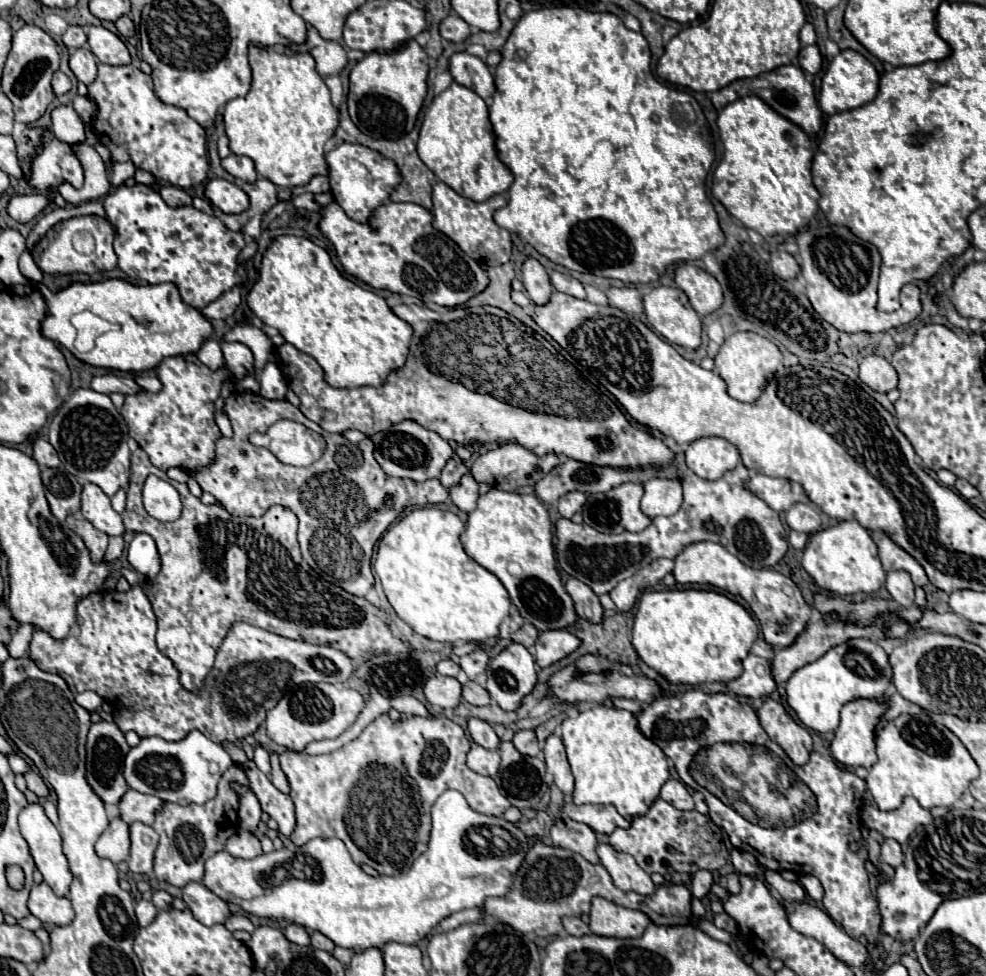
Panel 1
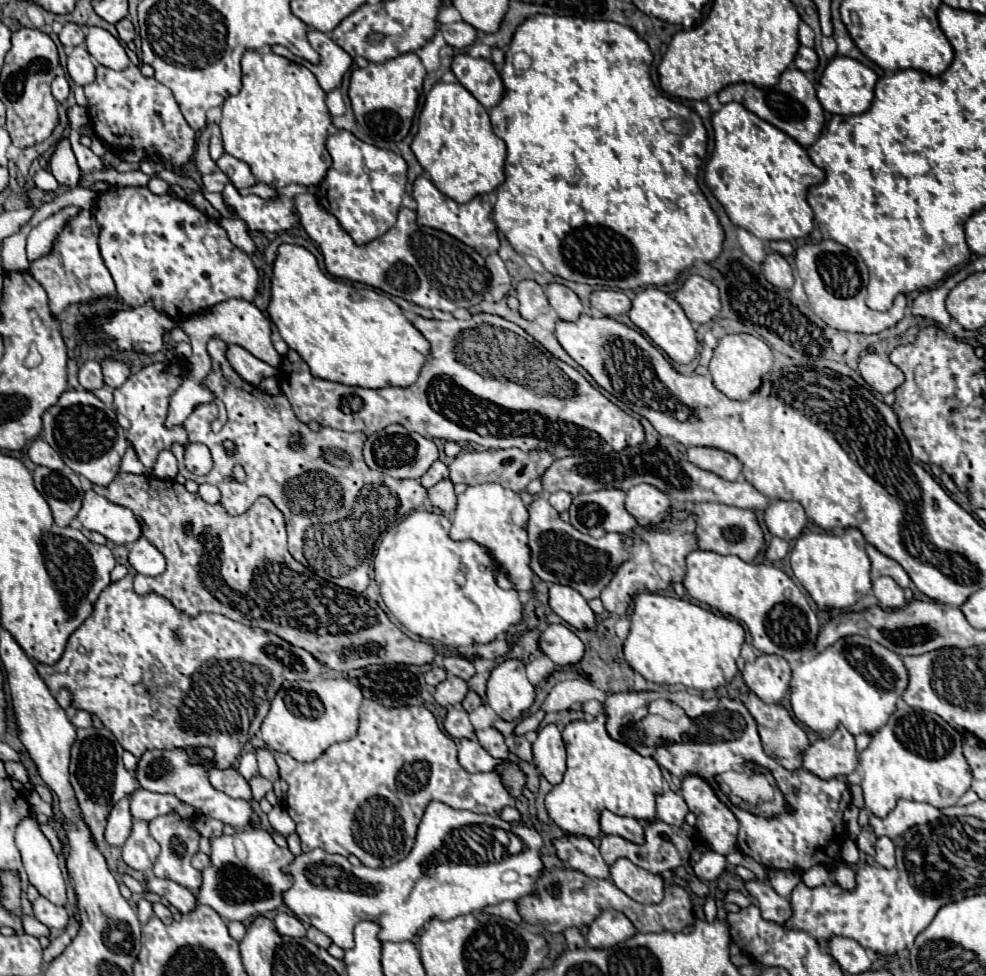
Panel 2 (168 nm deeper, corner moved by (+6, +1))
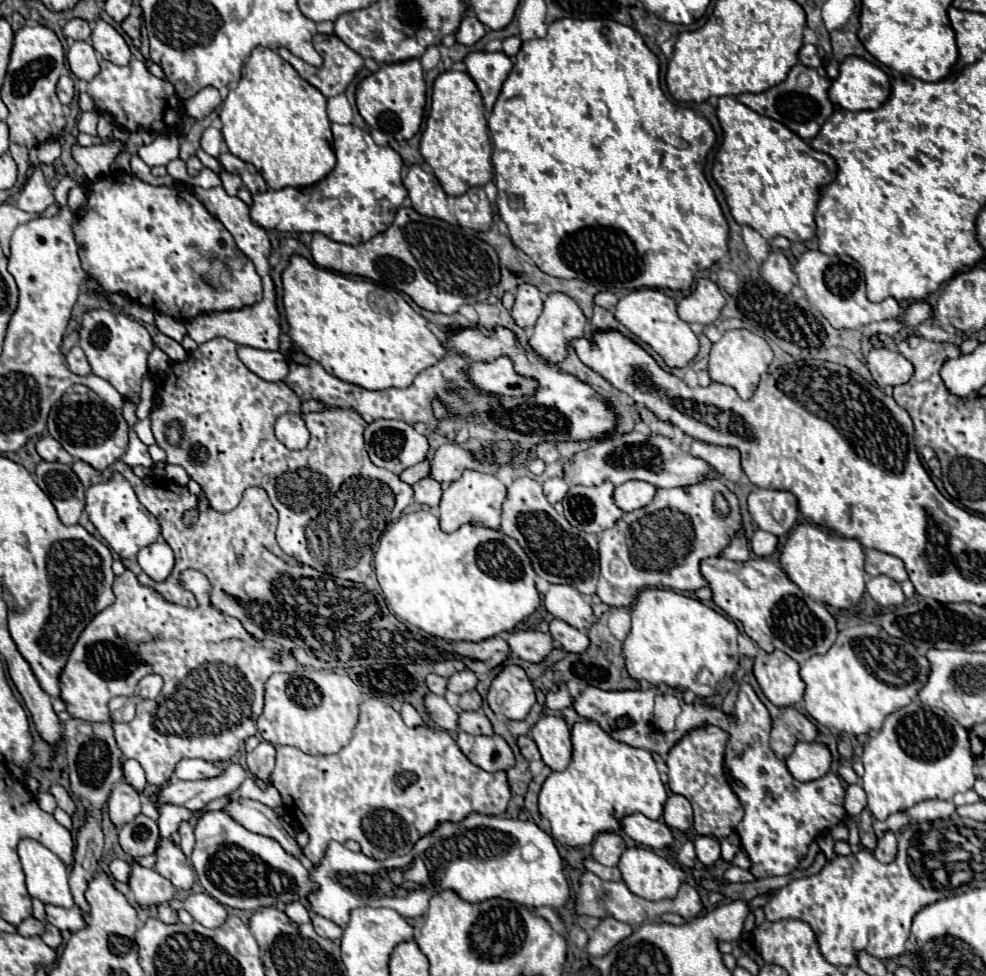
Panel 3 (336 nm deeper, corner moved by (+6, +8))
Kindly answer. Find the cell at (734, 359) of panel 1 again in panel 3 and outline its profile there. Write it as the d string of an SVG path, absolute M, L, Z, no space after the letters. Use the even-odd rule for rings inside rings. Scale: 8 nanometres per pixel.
M733 329L733 331L723 333L723 339L711 347L707 371L709 371L711 381L731 385L743 399L749 399L753 395L753 391L757 389L761 375L771 365L771 361L773 361L773 351L763 337L759 337L747 329Z

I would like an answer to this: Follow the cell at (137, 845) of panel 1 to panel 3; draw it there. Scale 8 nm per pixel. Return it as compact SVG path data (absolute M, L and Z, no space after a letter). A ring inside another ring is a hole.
M137 815L119 829L119 843L131 857L151 855L157 847L157 823L145 815Z

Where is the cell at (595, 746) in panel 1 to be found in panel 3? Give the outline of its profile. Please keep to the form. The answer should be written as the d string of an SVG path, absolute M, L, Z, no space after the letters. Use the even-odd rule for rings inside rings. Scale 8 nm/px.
M593 721L575 723L571 729L571 741L573 741L571 765L565 771L553 771L545 779L539 793L539 813L551 823L551 833L561 845L583 847L587 845L587 836L594 837L605 831L615 831L615 821L633 813L643 813L649 819L659 819L663 815L667 791L659 777L655 759L651 757L649 751L635 749L615 741Z

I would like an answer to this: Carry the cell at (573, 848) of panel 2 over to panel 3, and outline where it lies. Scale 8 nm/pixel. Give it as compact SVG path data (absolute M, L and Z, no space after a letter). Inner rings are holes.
M587 859L585 861L585 867L589 871L593 871L597 877L601 877L603 881L621 881L621 873L617 867L603 867L599 863L595 863L593 859Z

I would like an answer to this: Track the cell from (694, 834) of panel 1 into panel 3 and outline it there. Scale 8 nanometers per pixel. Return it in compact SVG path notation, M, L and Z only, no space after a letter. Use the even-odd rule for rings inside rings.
M601 833L591 845L591 857L605 867L617 865L623 851L625 841L617 833Z

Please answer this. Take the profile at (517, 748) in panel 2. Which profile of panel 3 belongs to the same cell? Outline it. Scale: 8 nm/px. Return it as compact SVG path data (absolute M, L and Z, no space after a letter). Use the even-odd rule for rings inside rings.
M523 735L517 739L517 745L521 749L521 755L527 759L527 761L539 761L541 755L539 755L539 749L535 745L535 741L529 737L529 735Z

